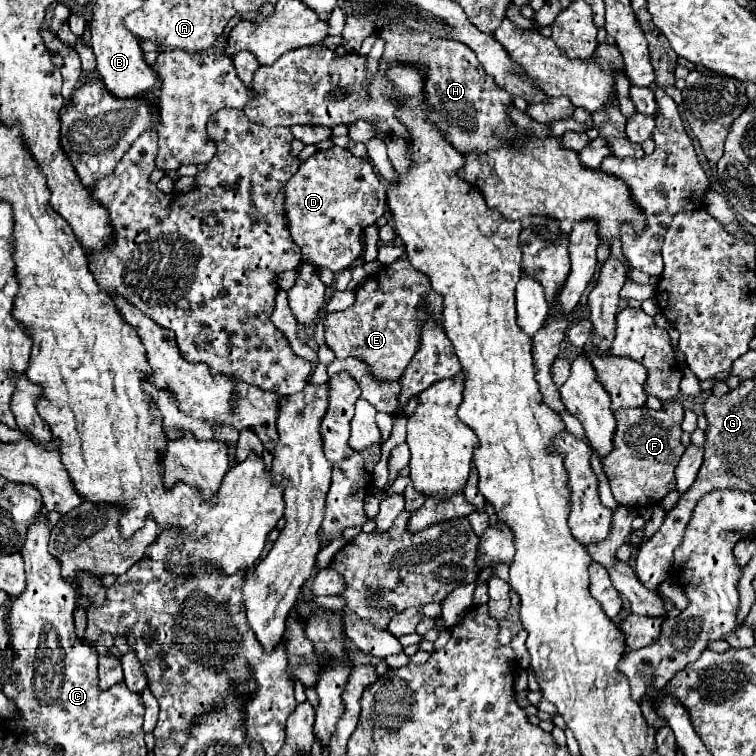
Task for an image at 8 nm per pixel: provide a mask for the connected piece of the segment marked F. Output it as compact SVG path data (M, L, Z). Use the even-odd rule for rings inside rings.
M676 401L664 403L664 411L650 407L642 409L618 409L614 449L604 457L604 471L610 479L610 489L618 505L624 507L648 507L660 503L668 491L676 487L674 467L684 453L680 441L684 409Z

